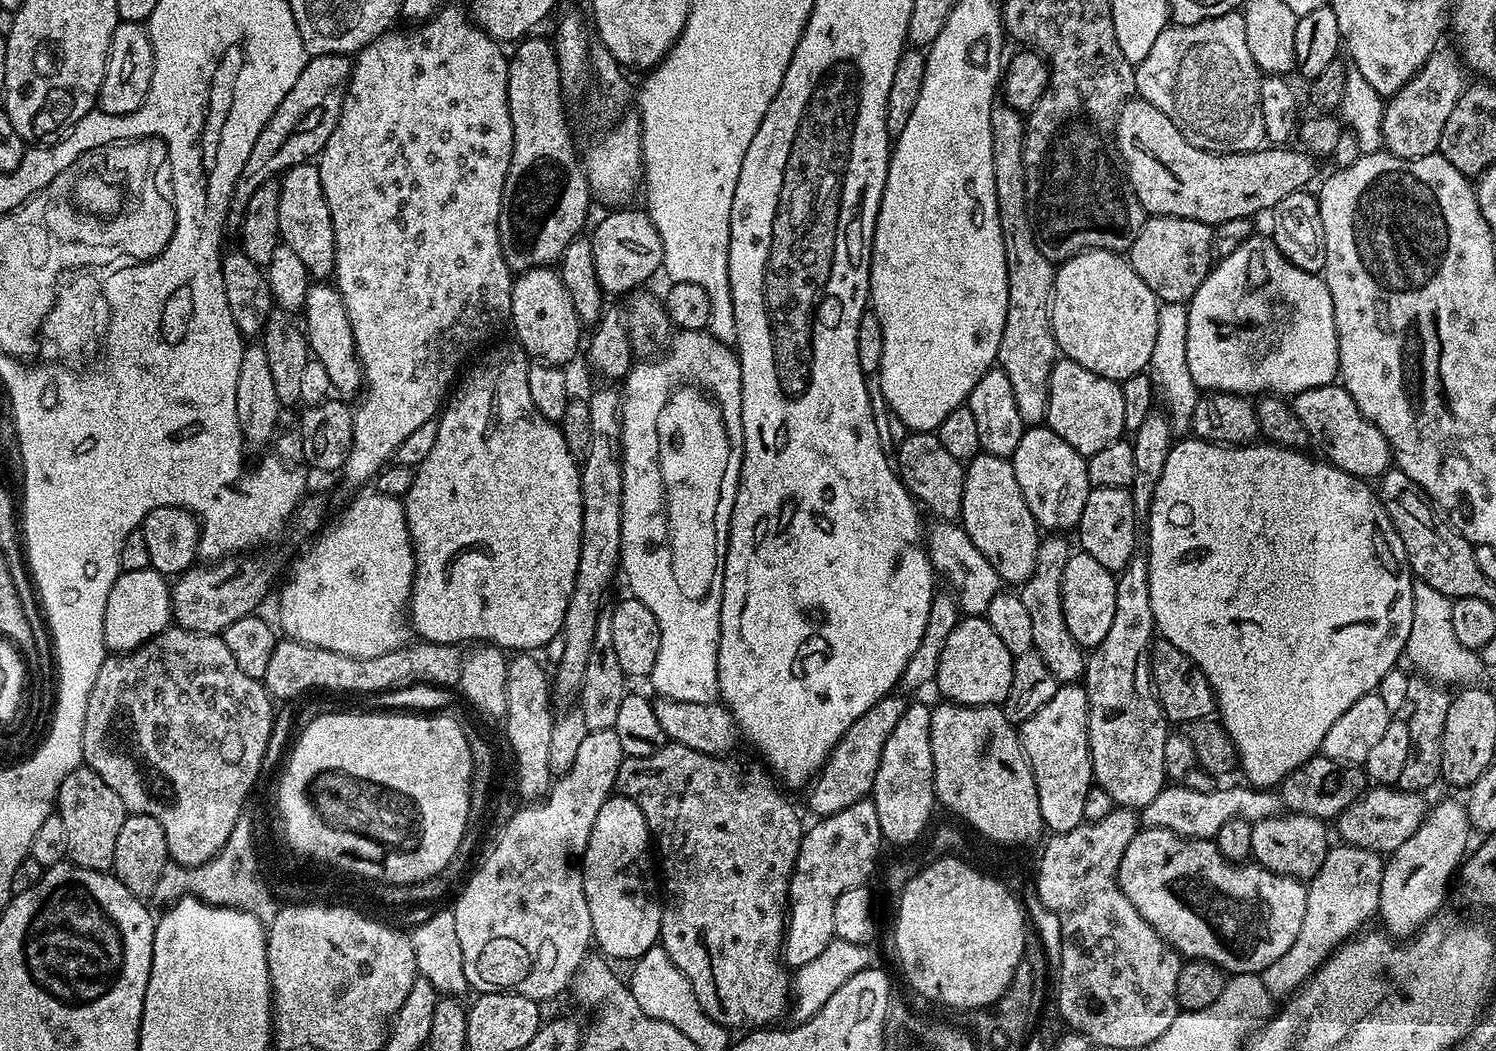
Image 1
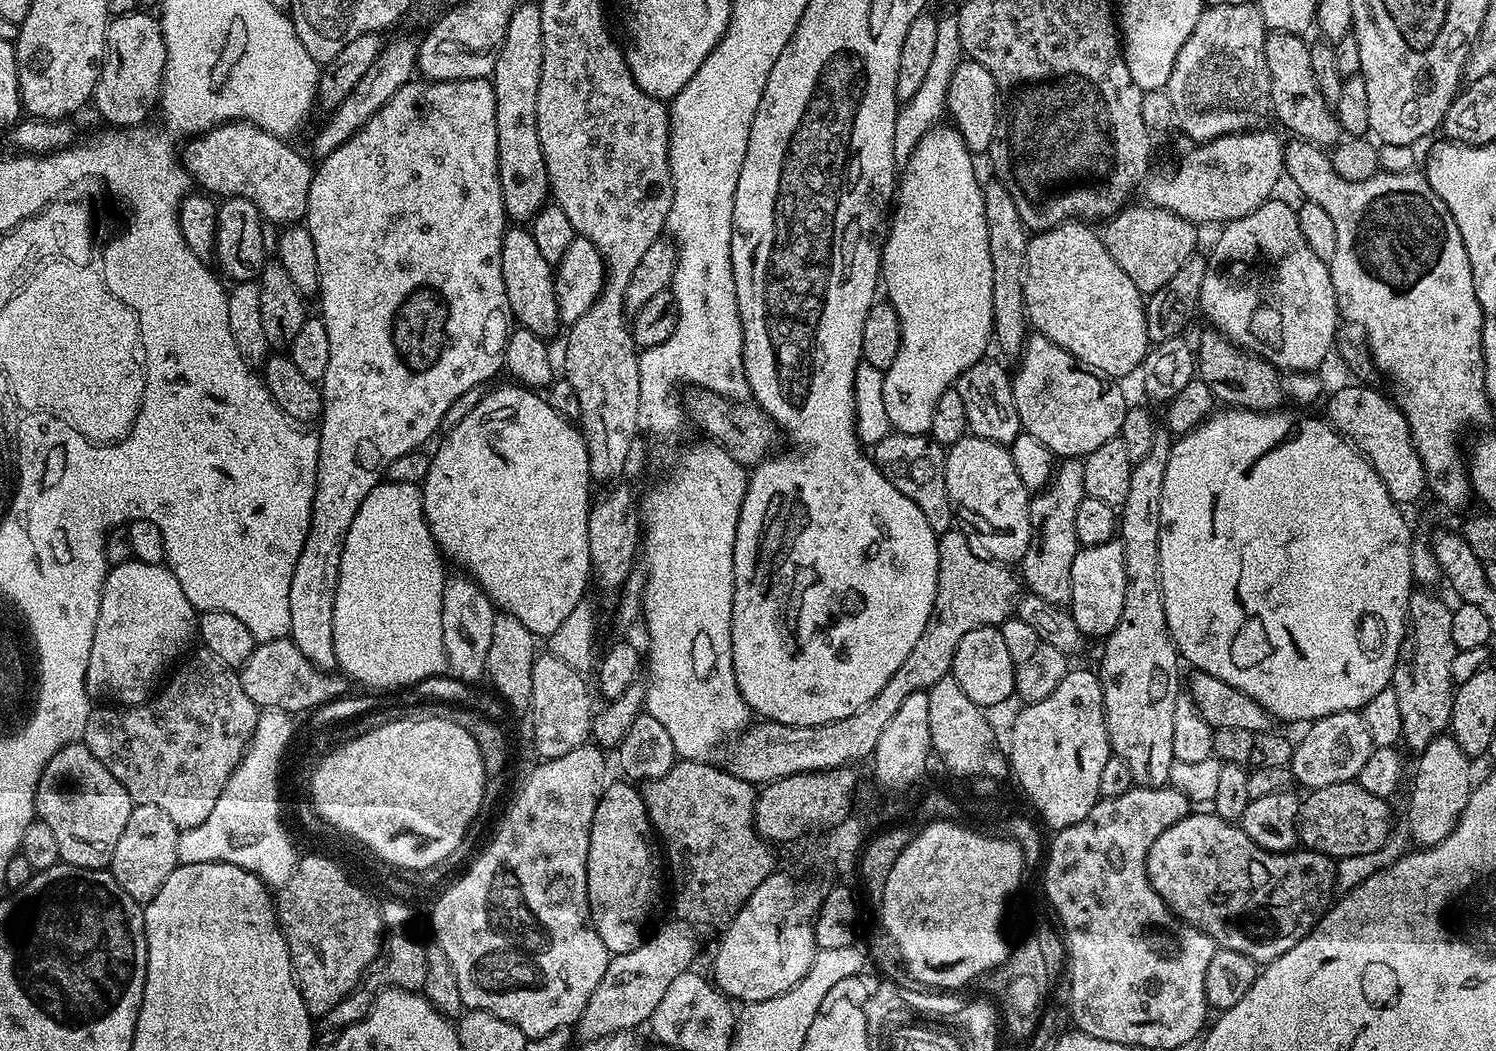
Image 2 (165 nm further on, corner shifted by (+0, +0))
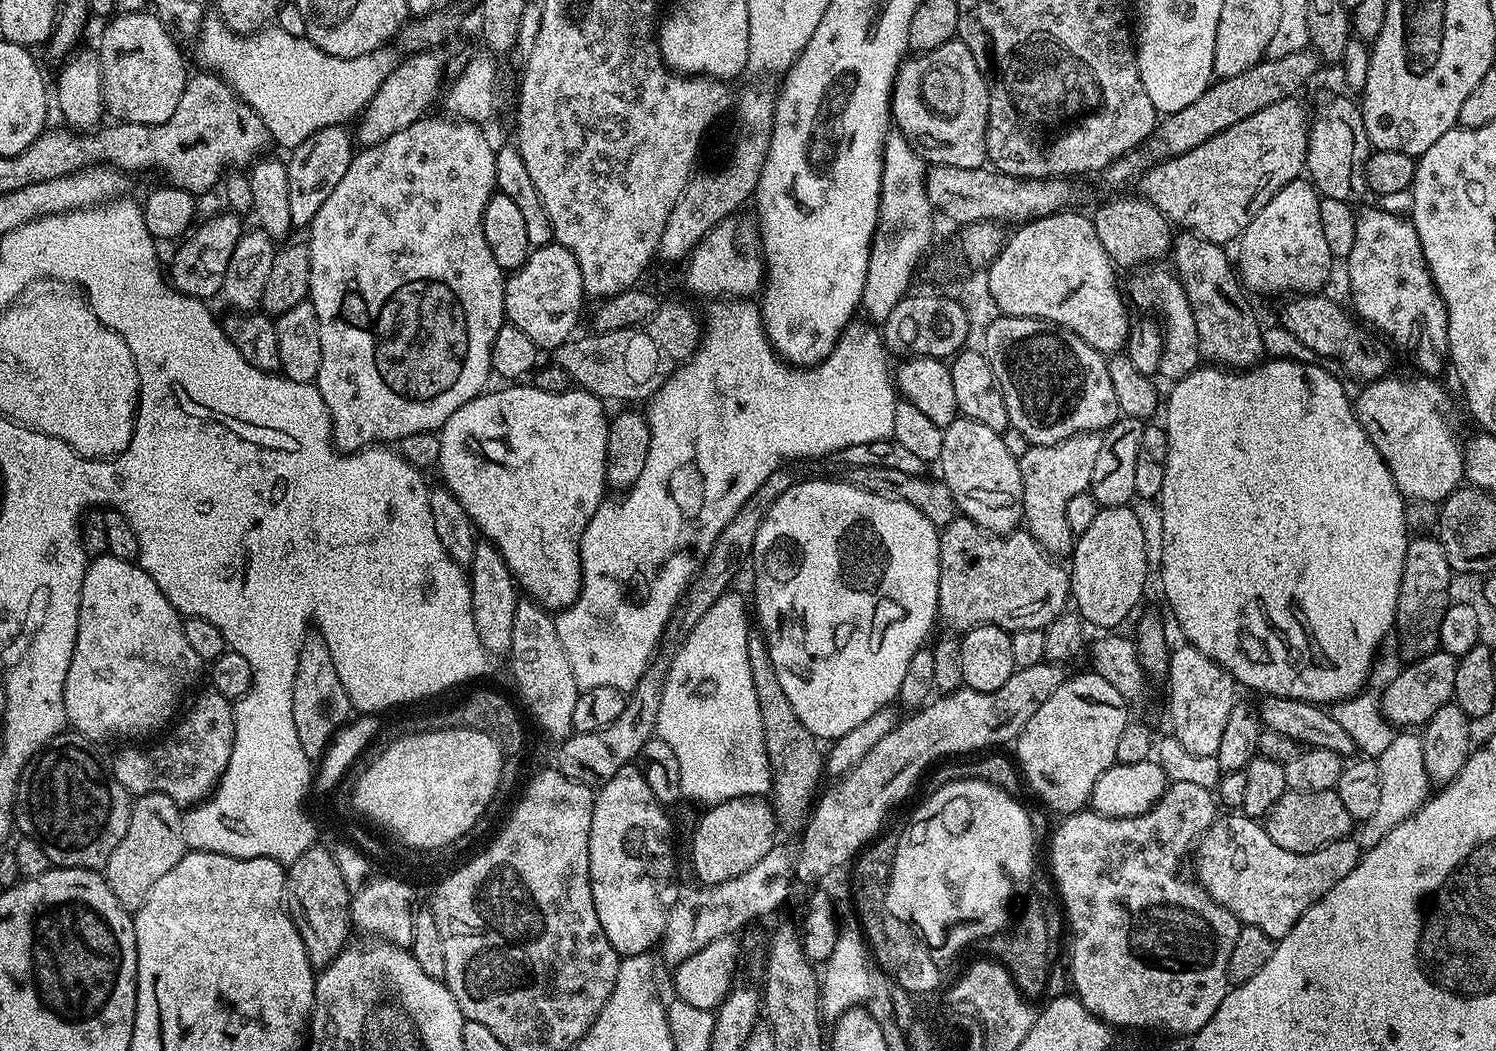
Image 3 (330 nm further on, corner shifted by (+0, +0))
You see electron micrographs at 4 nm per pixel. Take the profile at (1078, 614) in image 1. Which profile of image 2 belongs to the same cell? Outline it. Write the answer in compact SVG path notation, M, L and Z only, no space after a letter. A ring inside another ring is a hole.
M1113 538L1098 546L1081 547L1074 558L1074 566L1070 566L1070 611L1074 622L1078 622L1078 630L1085 638L1100 636L1106 638L1118 626L1118 618L1122 618L1122 606L1126 602L1126 558L1124 548L1119 539Z

